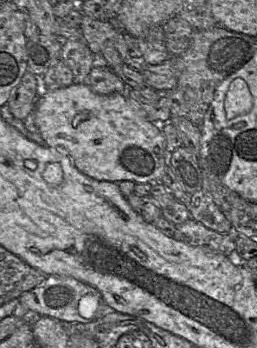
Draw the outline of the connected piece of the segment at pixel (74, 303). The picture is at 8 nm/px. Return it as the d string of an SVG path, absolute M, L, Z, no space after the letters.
M49 275L38 287L18 299L34 316L48 316L61 322L88 323L93 320L80 315L80 303L89 294L102 299L99 292L79 280L64 275Z

